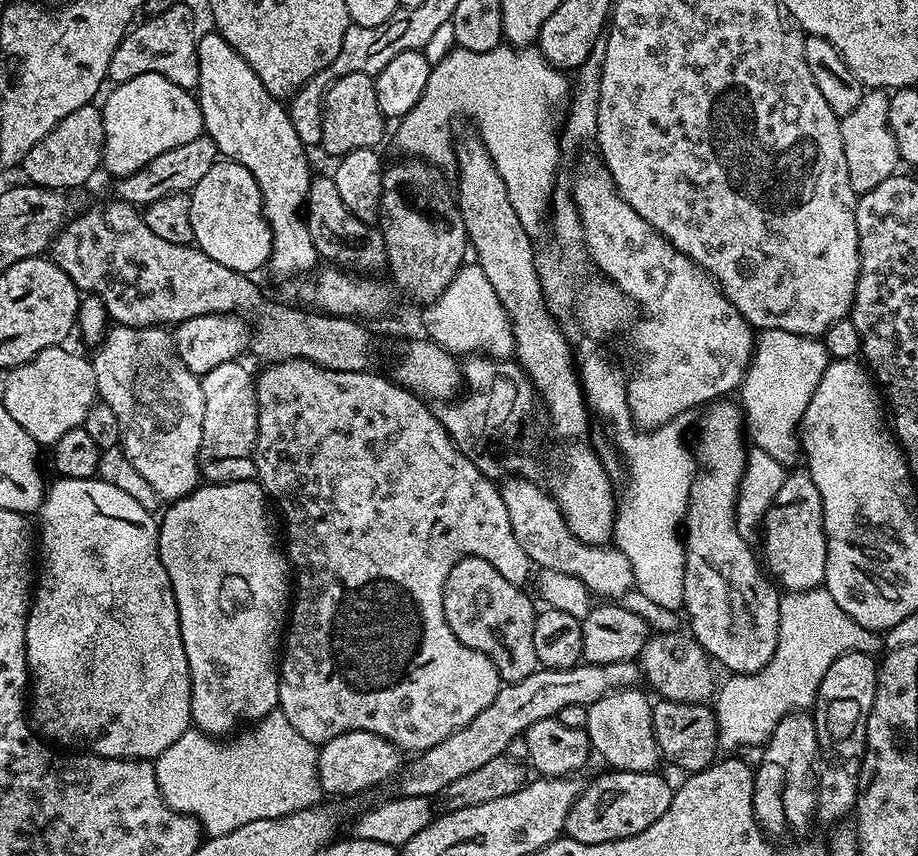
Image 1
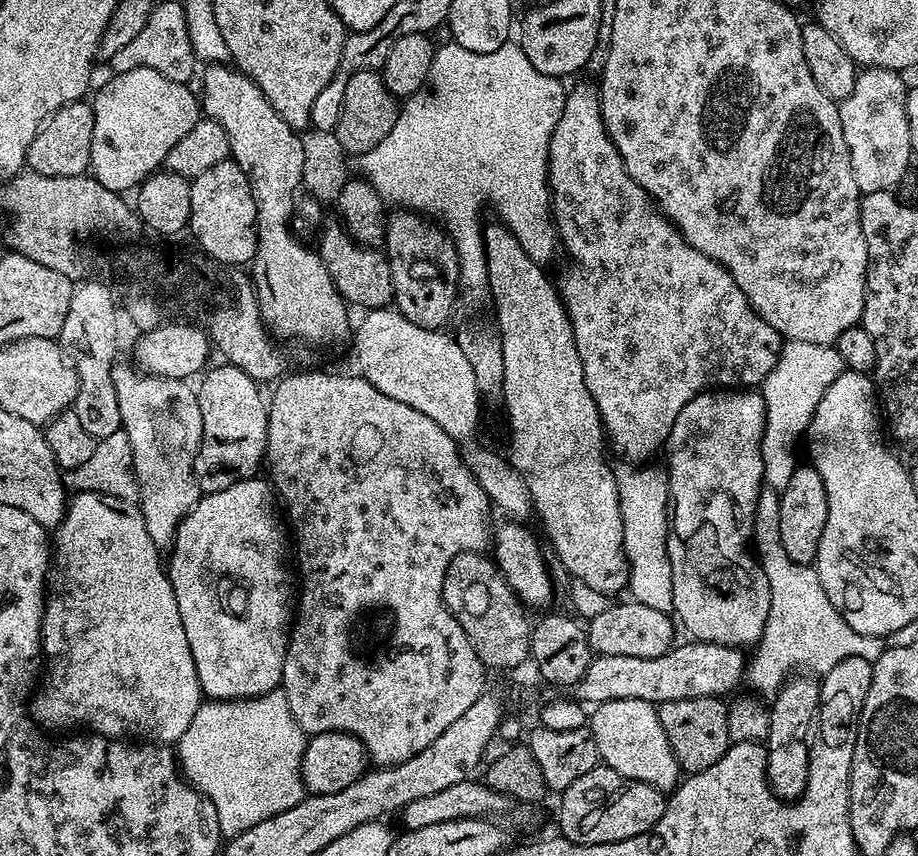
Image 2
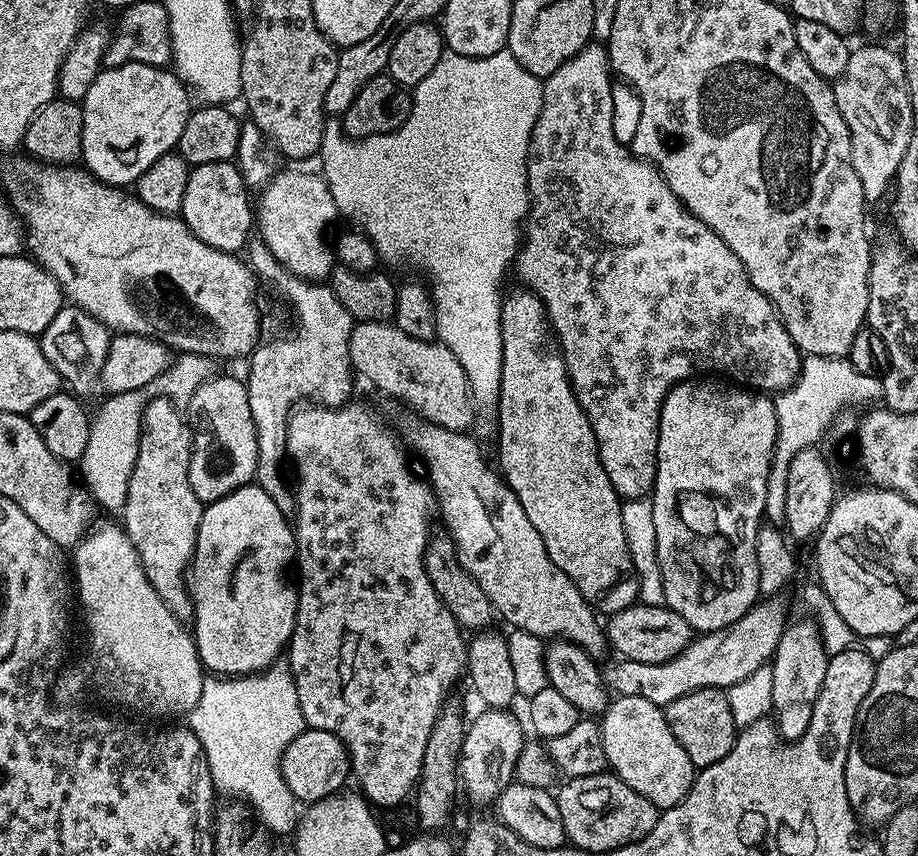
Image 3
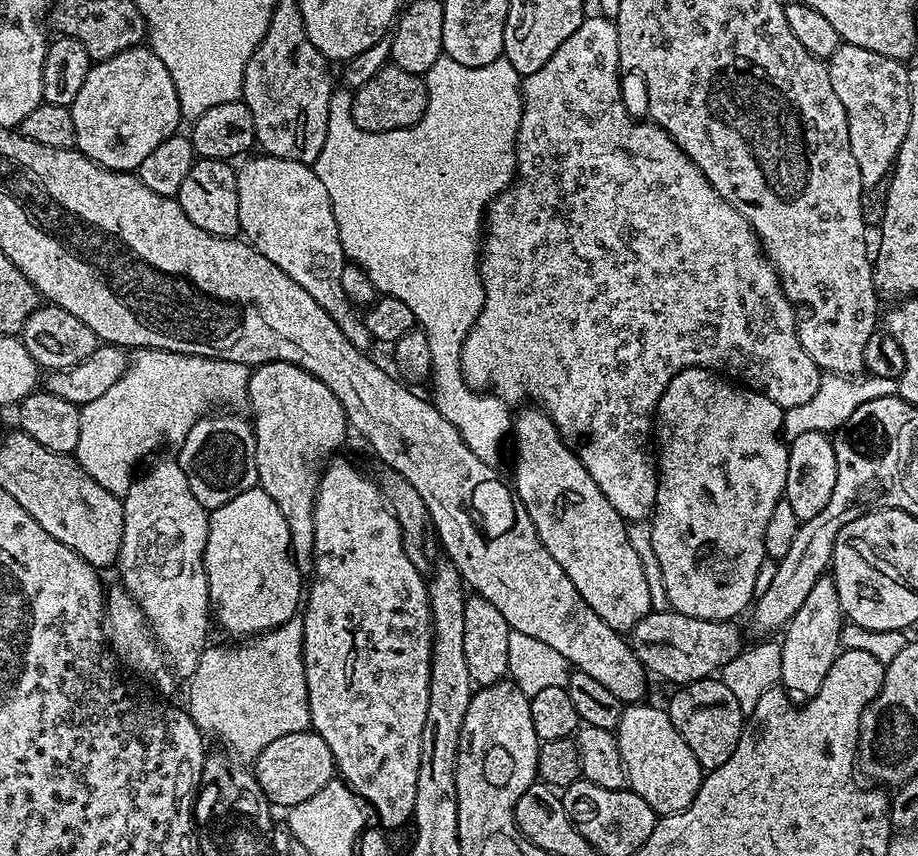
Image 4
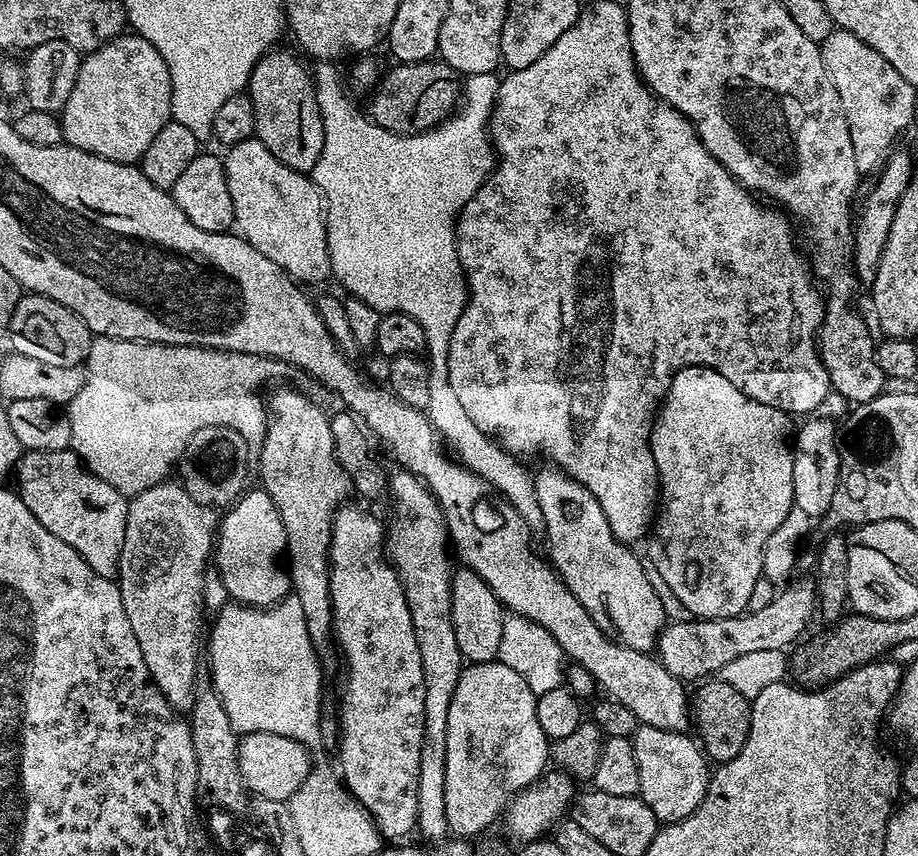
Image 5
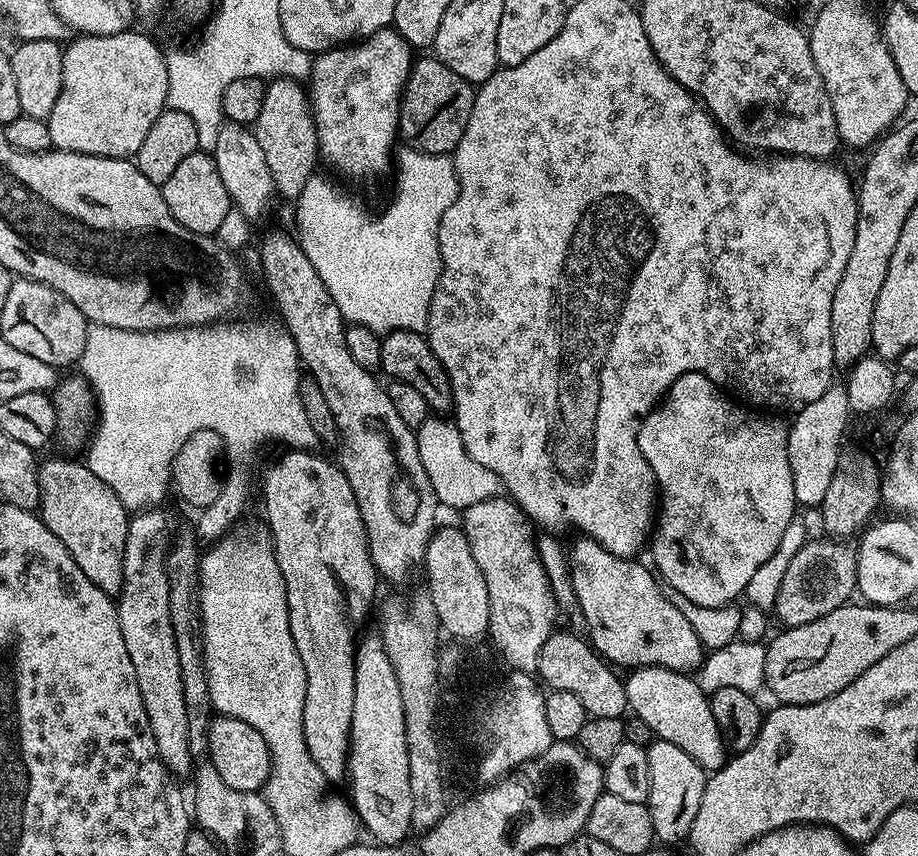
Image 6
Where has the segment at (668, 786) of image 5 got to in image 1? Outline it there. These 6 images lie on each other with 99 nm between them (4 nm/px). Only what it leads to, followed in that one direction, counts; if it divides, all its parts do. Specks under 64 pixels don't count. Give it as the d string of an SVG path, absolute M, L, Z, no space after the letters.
M639 687L623 688L598 698L588 705L588 727L586 729L592 751L605 760L609 769L617 772L655 772L662 764L658 742L654 738L652 725L653 701L648 700Z

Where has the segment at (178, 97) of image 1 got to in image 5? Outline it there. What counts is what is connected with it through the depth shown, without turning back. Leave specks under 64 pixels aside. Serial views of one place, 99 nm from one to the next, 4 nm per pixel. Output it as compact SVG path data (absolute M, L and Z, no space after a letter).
M121 34L106 42L98 50L87 53L80 61L78 80L62 113L64 138L78 150L86 150L95 156L119 164L136 164L146 154L146 146L154 142L158 130L170 123L172 115L172 83L170 70L162 62L162 54L135 34Z

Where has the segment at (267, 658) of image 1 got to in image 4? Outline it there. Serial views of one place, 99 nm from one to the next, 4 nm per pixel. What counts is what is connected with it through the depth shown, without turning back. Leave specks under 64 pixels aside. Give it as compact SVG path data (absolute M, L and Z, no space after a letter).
M251 488L226 502L222 506L211 509L208 517L208 533L206 534L206 550L204 551L204 569L208 583L208 602L211 615L236 638L251 638L261 632L269 632L272 628L282 626L302 608L302 573L292 558L290 530L286 526L286 518L282 518L282 510L278 510L278 502L270 498L259 488Z

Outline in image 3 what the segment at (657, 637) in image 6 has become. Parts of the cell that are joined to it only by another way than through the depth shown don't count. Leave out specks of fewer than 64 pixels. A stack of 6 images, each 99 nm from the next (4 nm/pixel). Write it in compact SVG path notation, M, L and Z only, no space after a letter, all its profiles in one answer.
M527 290L512 292L499 305L502 322L502 374L500 398L496 401L496 440L500 443L498 471L514 490L526 518L534 522L534 530L546 542L546 554L578 586L582 598L600 614L621 612L637 603L640 595L638 574L626 546L626 530L622 530L622 497L614 490L600 461L594 430L572 389L568 367L559 351L548 349L550 321L548 311L538 297Z

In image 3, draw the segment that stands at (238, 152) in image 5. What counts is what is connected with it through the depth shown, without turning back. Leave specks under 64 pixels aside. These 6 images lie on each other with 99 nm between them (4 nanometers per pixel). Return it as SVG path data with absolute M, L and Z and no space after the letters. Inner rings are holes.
M287 168L277 172L259 193L260 204L258 200L254 208L259 239L295 276L304 280L327 281L338 264L333 245L324 241L328 227L338 220L336 203L323 175ZM372 322L367 325L368 332L357 331L350 338L350 358L353 369L358 370L377 388L396 400L401 400L408 408L413 408L417 417L430 423L445 427L446 430L467 433L474 416L472 390L468 386L468 375L462 370L462 362L454 358L454 354L444 344L436 340L419 340L410 338L410 334L402 334L392 322Z

